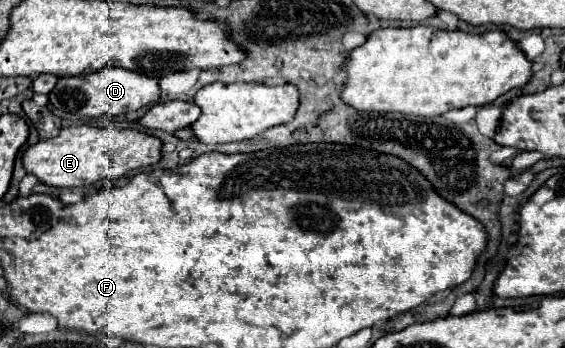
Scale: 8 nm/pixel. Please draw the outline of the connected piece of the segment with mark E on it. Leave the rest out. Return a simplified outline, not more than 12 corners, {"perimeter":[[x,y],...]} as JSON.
{"perimeter":[[113,126],[61,128],[21,156],[59,188],[117,180],[161,142]]}

